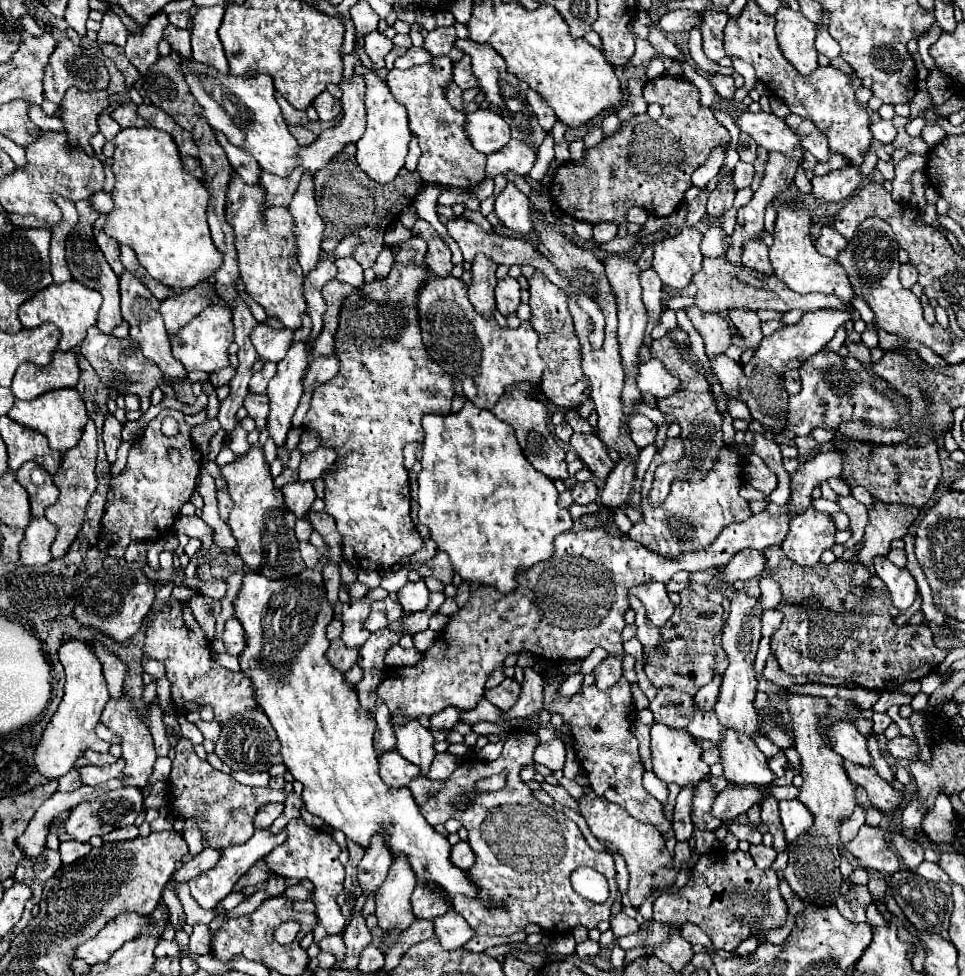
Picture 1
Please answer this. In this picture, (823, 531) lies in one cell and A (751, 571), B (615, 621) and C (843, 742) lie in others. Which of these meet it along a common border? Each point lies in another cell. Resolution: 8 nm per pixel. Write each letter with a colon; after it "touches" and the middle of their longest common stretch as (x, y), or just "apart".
A: apart
B: touches (791, 521)
C: apart

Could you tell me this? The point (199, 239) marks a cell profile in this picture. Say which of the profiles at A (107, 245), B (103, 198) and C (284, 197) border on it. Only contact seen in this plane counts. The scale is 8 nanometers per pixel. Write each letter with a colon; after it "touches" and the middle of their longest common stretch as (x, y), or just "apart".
A: touches (107, 233)
B: touches (113, 203)
C: apart

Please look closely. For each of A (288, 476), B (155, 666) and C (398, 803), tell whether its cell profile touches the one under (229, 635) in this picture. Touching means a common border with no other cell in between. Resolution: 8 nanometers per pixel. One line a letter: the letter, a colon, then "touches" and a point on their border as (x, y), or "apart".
A: apart
B: apart
C: touches (244, 633)

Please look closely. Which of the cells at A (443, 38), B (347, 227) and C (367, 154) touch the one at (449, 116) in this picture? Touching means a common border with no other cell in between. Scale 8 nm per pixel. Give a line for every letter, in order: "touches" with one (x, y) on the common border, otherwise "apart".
A: touches (446, 57)
B: touches (419, 175)
C: touches (401, 104)

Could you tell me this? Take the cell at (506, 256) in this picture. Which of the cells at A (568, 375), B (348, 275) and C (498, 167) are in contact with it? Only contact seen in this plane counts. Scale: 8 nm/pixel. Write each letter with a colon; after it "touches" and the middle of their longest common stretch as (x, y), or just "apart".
A: touches (550, 280)
B: apart
C: apart

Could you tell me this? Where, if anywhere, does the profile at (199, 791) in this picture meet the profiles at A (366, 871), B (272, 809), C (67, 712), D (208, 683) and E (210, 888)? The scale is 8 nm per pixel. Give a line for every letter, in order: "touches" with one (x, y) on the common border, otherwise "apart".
A: apart
B: touches (259, 809)
C: apart
D: apart
E: touches (239, 843)

